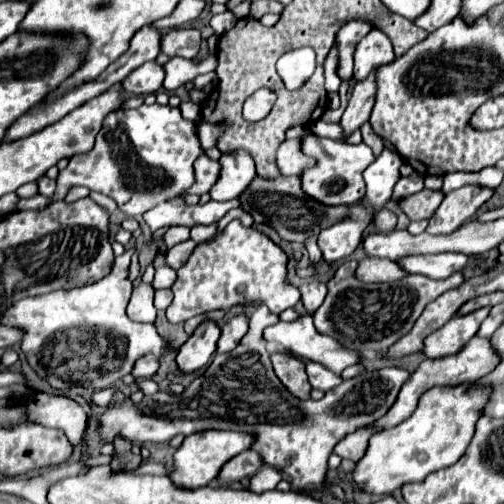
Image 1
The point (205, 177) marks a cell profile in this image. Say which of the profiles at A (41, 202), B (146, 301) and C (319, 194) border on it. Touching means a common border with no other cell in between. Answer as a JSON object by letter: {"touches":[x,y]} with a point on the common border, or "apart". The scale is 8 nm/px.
{"A":{"touches":[193,172]},"B":"apart","C":"apart"}

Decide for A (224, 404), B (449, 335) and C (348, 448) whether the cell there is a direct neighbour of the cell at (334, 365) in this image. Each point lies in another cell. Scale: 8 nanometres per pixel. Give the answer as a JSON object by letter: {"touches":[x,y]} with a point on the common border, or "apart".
{"A":{"touches":[267,327]},"B":"apart","C":"apart"}

